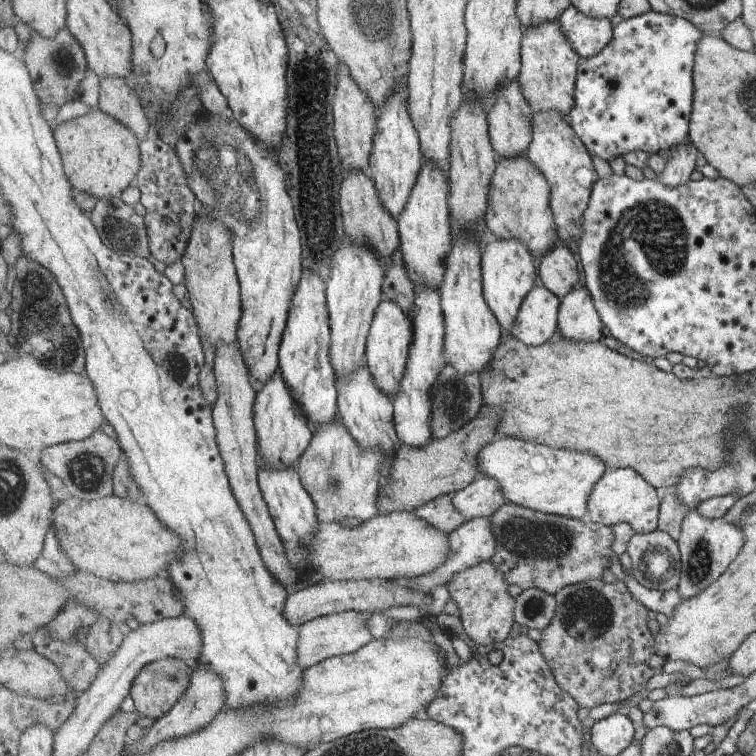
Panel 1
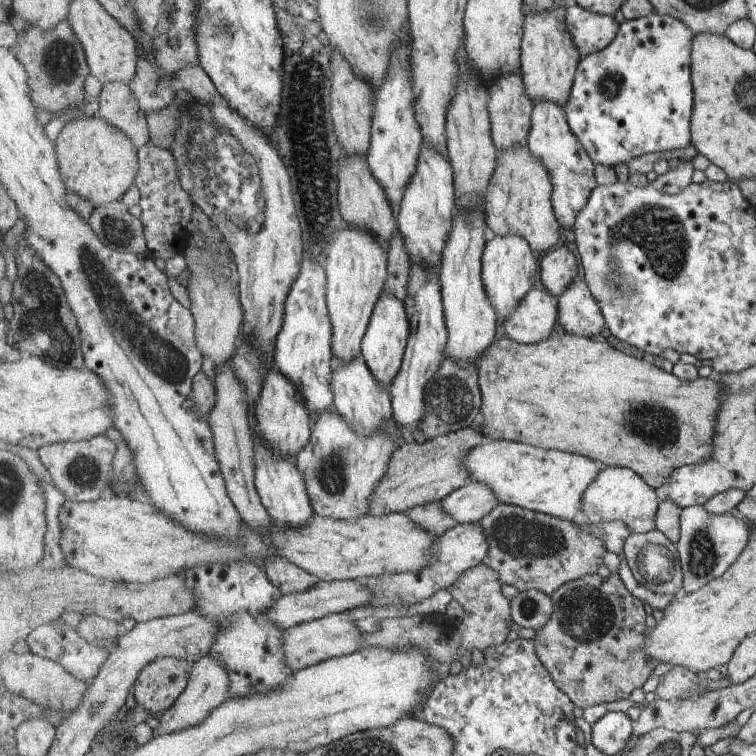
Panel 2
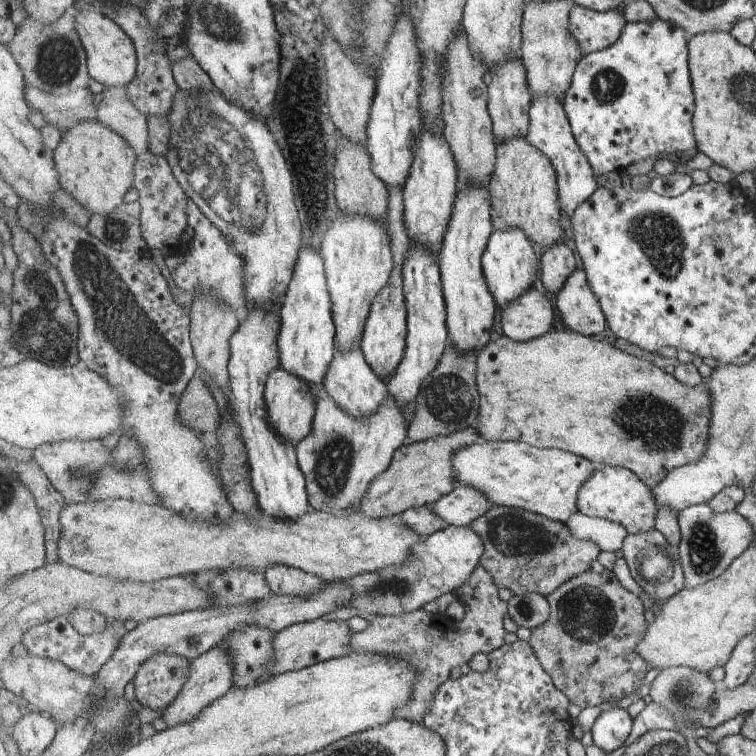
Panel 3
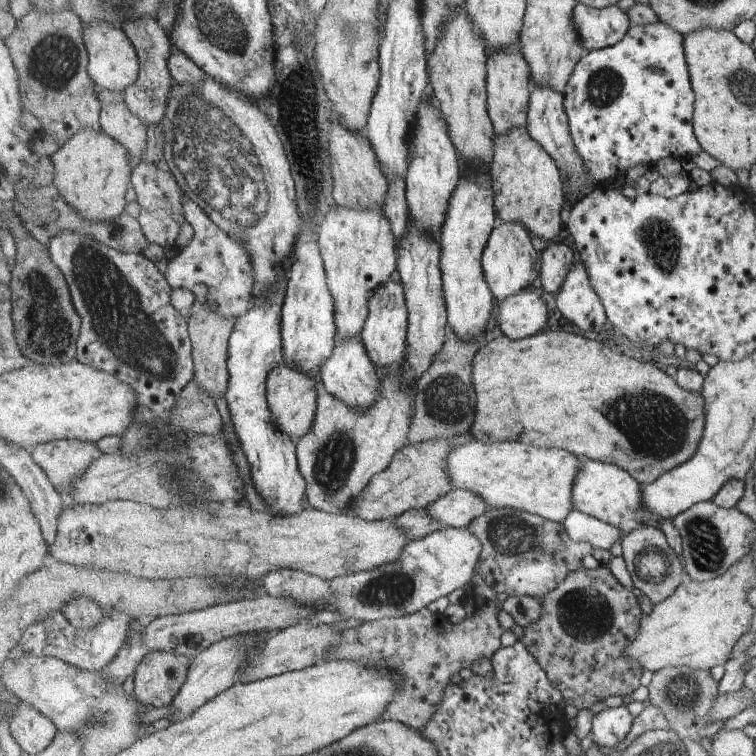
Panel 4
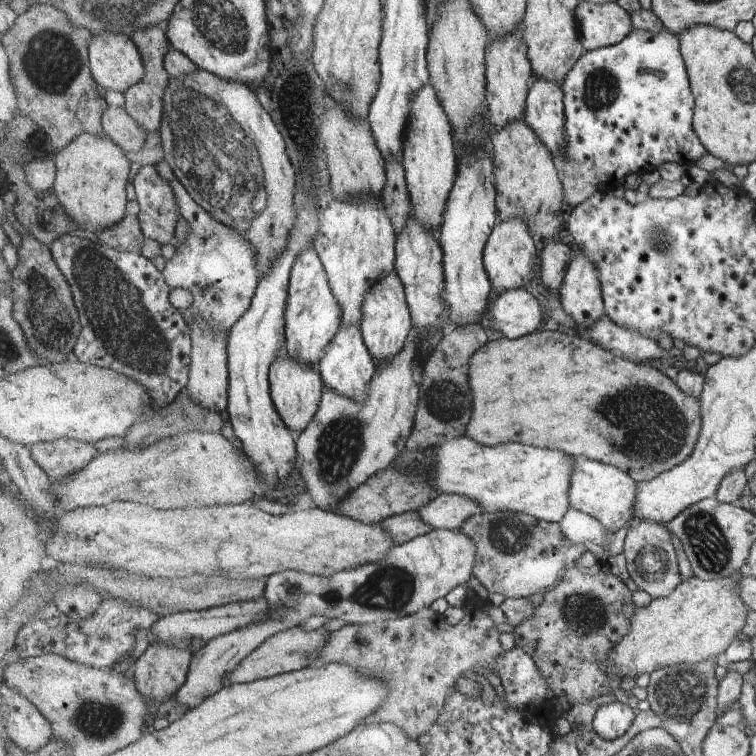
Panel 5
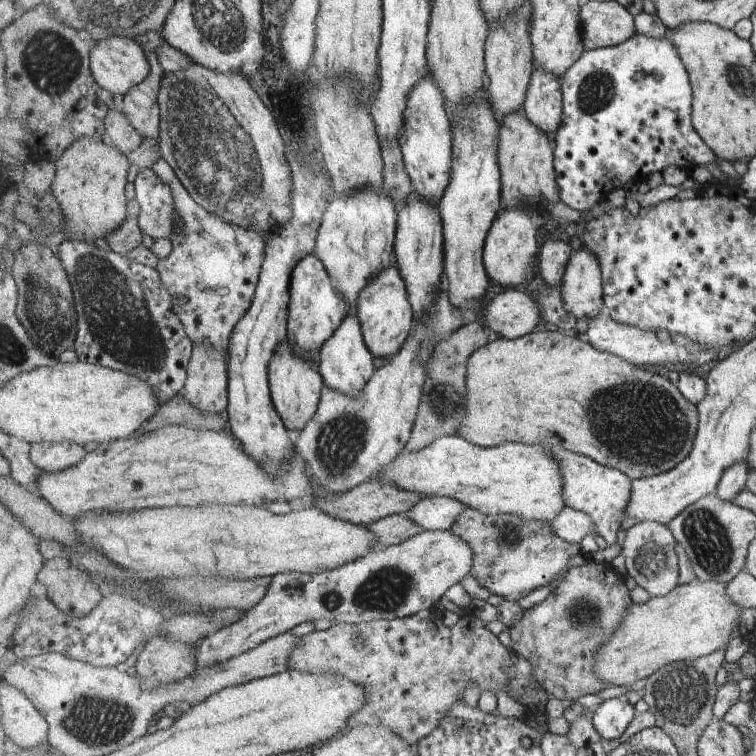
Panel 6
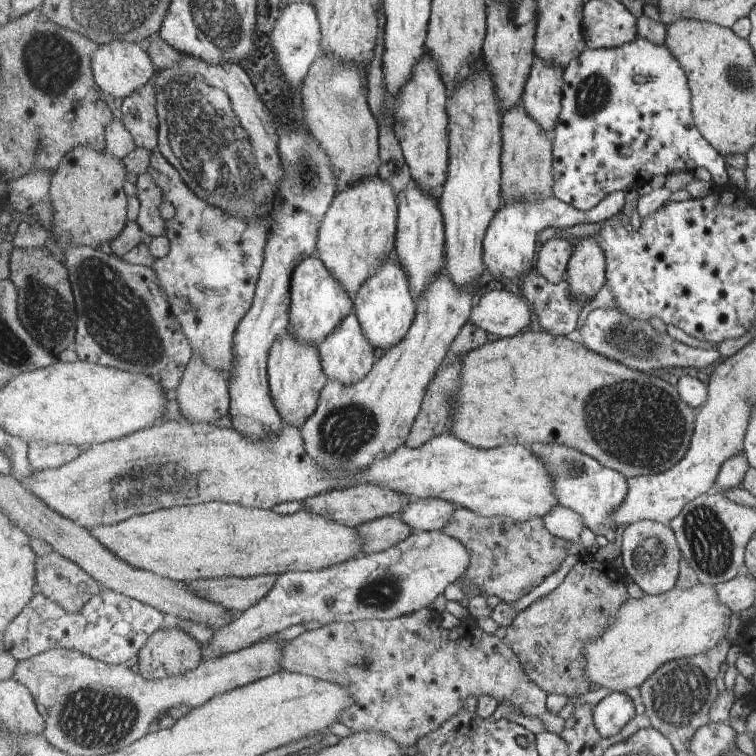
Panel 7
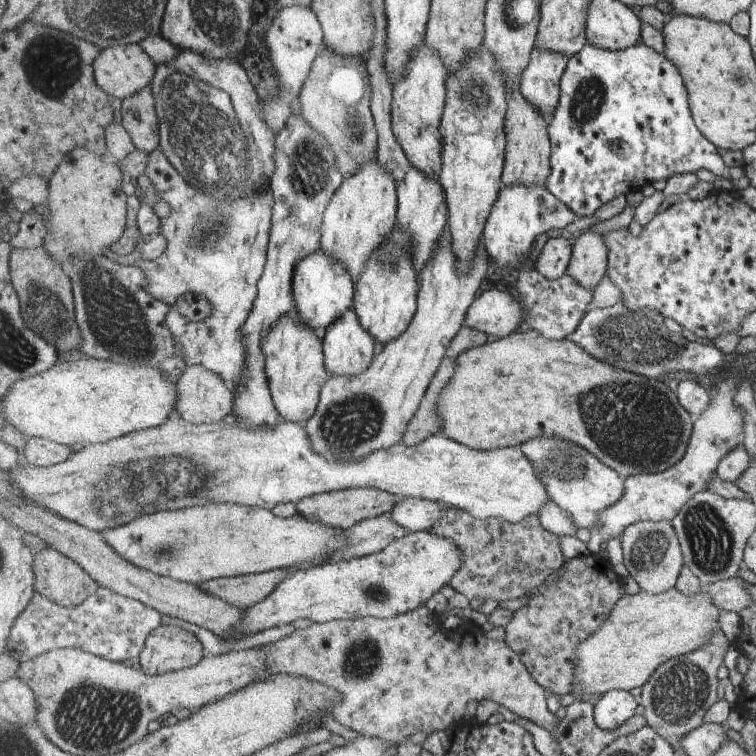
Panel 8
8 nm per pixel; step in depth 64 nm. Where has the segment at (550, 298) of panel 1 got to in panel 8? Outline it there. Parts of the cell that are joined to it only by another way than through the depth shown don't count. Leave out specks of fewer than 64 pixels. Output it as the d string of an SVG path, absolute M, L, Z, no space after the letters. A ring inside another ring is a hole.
M493 288L475 299L464 325L500 339L515 334L516 328L524 329L525 322L525 310L521 302L517 302L508 291Z

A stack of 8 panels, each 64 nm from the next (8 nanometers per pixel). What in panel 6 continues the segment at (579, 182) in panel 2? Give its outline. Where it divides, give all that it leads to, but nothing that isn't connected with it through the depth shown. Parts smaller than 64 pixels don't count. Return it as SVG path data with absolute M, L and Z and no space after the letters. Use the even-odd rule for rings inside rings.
M543 67L535 68L523 113L555 144L564 113L561 77L545 71Z

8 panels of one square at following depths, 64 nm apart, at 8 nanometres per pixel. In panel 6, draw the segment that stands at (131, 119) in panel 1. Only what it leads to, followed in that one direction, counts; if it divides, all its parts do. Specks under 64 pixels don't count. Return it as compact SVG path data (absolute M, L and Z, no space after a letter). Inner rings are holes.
M111 110L106 122L106 135L111 145L123 155L137 151L143 142L143 136L132 126L127 114Z

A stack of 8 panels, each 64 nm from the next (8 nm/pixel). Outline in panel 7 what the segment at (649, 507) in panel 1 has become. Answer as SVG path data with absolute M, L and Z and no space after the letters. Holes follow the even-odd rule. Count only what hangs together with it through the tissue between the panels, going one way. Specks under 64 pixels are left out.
M532 445L532 450L550 465L551 478L555 482L555 492L561 505L575 510L583 516L583 522L603 543L613 542L617 536L617 524L613 512L627 498L627 478L618 470L603 466L596 458L583 454L580 450L565 445Z

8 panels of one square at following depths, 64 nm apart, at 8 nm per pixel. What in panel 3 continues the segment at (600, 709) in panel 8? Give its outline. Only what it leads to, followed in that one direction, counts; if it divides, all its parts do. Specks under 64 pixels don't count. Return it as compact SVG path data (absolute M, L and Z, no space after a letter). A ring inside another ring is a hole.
M625 708L607 710L593 725L591 730L593 743L605 753L615 752L629 742L633 725L634 719Z

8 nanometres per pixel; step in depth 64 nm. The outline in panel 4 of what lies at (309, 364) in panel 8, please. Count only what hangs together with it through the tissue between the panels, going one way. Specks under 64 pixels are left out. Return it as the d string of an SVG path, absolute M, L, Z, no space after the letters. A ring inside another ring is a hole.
M284 364L276 366L272 373L269 373L267 382L267 398L269 408L273 411L273 418L279 430L293 438L303 438L311 432L313 423L316 421L318 410L317 381L309 374L301 374L293 369L287 368Z

